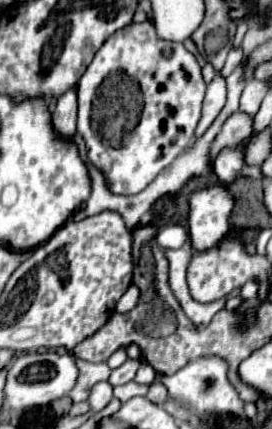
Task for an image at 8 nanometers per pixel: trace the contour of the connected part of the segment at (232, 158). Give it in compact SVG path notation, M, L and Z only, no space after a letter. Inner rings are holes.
M223 149L221 155L215 159L213 171L221 183L229 185L237 179L243 164L243 151L241 149Z

